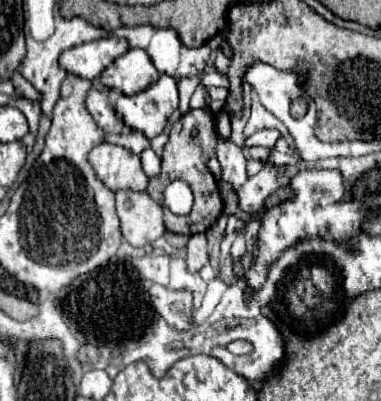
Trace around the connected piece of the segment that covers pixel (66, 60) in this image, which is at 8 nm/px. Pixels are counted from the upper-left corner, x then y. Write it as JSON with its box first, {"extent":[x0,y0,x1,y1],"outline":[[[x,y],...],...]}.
{"extent":[60,36,130,80],"outline":[[[106,36],[94,42],[84,42],[80,46],[74,46],[66,50],[60,58],[62,68],[74,76],[94,80],[100,76],[100,72],[110,66],[118,56],[126,54],[130,50],[130,44],[126,38],[118,36]]]}

